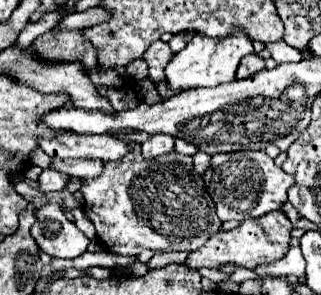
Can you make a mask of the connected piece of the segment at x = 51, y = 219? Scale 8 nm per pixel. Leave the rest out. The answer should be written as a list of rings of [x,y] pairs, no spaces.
[[[50,202],[34,210],[36,222],[32,226],[32,236],[40,250],[50,254],[52,258],[76,258],[86,252],[90,240],[66,220],[64,210]]]

